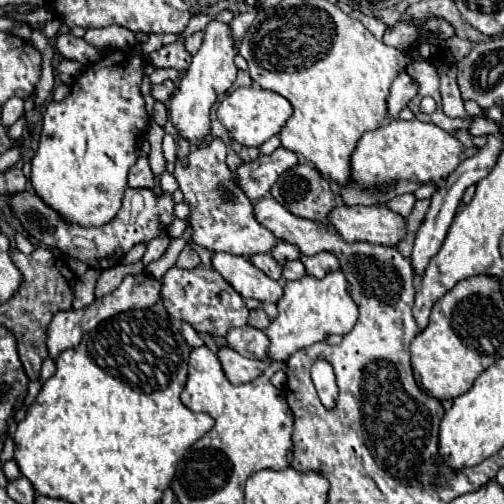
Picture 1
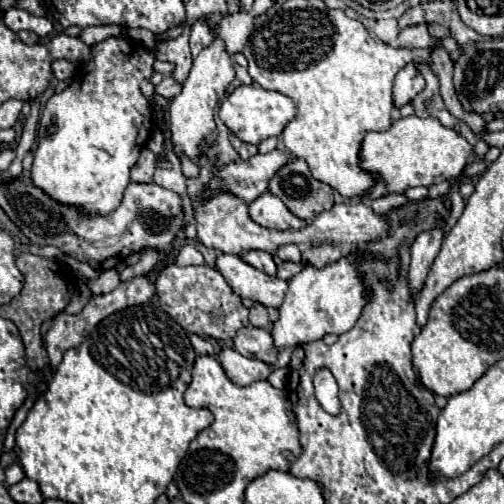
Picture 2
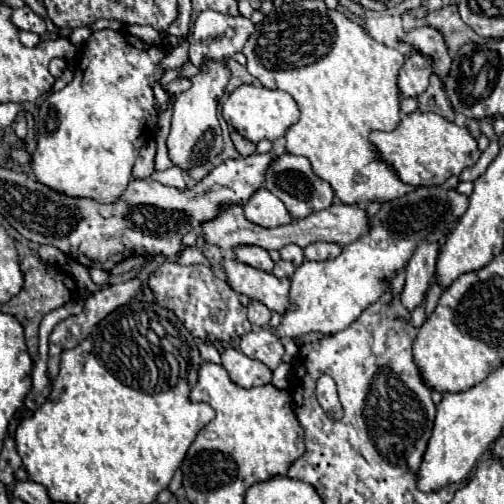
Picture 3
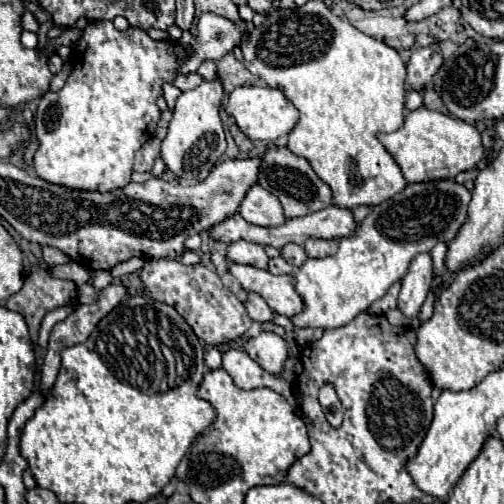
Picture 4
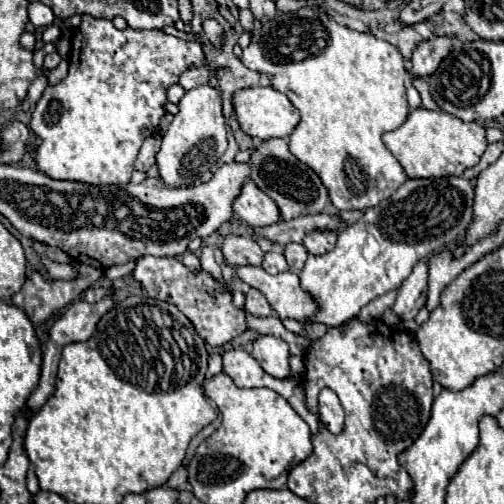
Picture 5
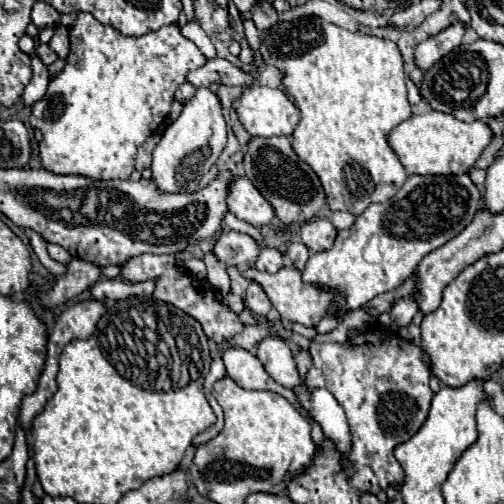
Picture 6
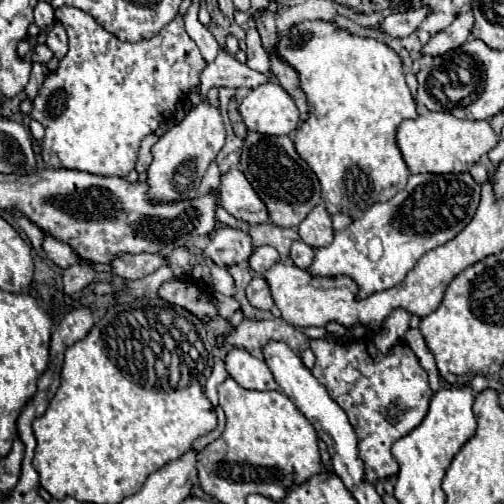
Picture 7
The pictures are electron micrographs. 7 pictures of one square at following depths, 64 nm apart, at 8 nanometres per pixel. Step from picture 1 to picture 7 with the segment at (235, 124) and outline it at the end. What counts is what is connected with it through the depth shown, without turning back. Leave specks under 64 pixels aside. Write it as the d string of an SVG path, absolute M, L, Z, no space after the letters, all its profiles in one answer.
M262 84L240 102L238 112L248 130L258 134L290 134L298 128L298 108L278 84Z

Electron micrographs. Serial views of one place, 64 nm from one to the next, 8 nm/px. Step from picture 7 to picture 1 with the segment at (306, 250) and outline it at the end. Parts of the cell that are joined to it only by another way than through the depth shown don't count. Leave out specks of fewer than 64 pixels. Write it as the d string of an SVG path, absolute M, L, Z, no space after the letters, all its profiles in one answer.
M278 242L274 248L272 248L272 258L276 262L290 262L290 260L298 260L300 258L300 250L294 246L294 244L288 244L288 242Z

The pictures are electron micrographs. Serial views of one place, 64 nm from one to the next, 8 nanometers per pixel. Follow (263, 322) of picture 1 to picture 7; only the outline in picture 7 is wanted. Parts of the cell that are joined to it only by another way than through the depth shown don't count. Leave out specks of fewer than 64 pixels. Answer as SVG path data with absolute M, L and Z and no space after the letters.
M254 276L252 282L248 284L246 288L246 298L248 302L258 308L258 310L270 310L274 306L274 300L270 296L270 290L268 290L268 284L264 282L262 276Z

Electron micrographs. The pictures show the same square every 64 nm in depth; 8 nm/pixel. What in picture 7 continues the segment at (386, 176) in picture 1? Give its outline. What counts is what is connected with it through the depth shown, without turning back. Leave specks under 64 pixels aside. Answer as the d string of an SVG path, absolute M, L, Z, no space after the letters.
M426 112L414 120L404 120L396 132L396 144L412 174L460 174L468 172L496 144L498 136L488 122L460 120L448 112Z

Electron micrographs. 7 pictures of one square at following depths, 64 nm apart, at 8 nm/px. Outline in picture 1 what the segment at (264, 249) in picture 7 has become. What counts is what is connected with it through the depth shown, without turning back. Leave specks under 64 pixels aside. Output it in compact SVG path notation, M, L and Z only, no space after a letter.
M294 260L294 262L288 262L282 270L282 278L284 280L300 280L306 276L306 268L300 260Z

